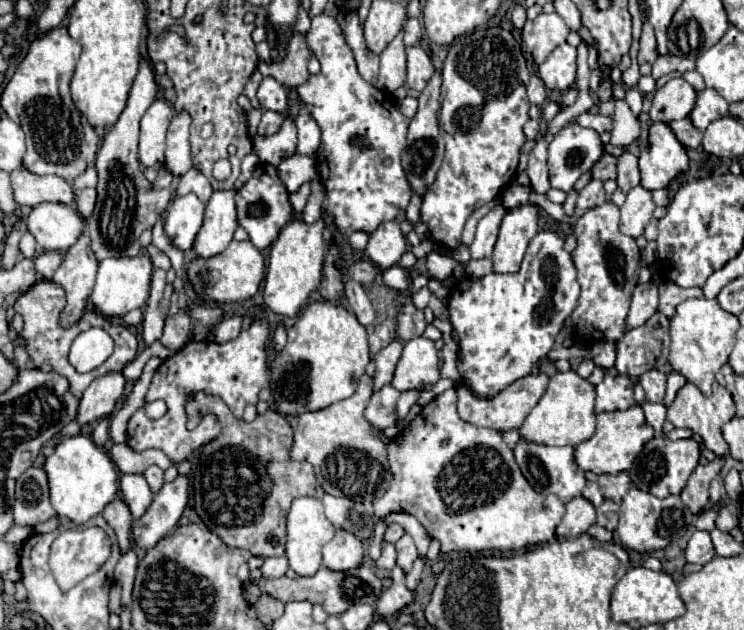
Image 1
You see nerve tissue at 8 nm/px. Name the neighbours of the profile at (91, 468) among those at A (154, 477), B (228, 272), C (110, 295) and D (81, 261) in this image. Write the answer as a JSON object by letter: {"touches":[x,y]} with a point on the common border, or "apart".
{"A":"apart","B":"apart","C":"apart","D":"apart"}

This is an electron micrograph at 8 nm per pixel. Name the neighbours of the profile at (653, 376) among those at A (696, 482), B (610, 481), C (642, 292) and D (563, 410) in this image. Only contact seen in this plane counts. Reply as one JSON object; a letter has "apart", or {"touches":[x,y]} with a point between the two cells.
{"A":"apart","B":"apart","C":"apart","D":"apart"}

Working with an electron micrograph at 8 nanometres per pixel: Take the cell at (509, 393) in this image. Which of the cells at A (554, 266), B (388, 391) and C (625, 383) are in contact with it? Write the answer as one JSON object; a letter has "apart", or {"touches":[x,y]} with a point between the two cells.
{"A":{"touches":[499,391]},"B":"apart","C":"apart"}

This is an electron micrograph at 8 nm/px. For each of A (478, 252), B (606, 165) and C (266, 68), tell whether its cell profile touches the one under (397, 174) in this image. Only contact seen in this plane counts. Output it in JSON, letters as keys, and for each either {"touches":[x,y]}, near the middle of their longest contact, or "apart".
{"A":"apart","B":"apart","C":{"touches":[308,46]}}

